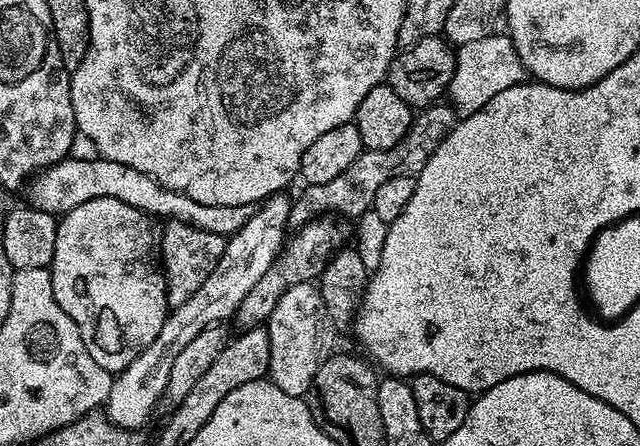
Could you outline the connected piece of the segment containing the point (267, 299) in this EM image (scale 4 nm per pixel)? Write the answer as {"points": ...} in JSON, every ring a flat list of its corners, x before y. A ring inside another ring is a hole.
{"points":[[318,216,313,222,297,227,289,235,288,245,280,251,272,268,268,268,268,272,260,276,260,284,256,284,256,288,252,288,248,296,244,296,240,308,234,313,233,321,238,322,239,331,245,332,265,324,272,316,272,308,276,308,280,296,284,296,288,288,301,282,314,282,321,275,334,251,343,245,342,237,345,236,346,230,338,222,341,221,334,216]]}

